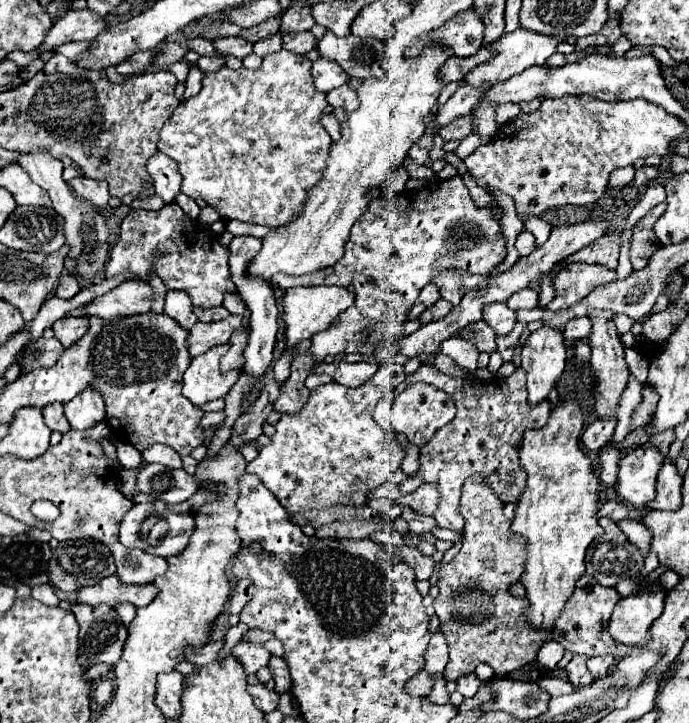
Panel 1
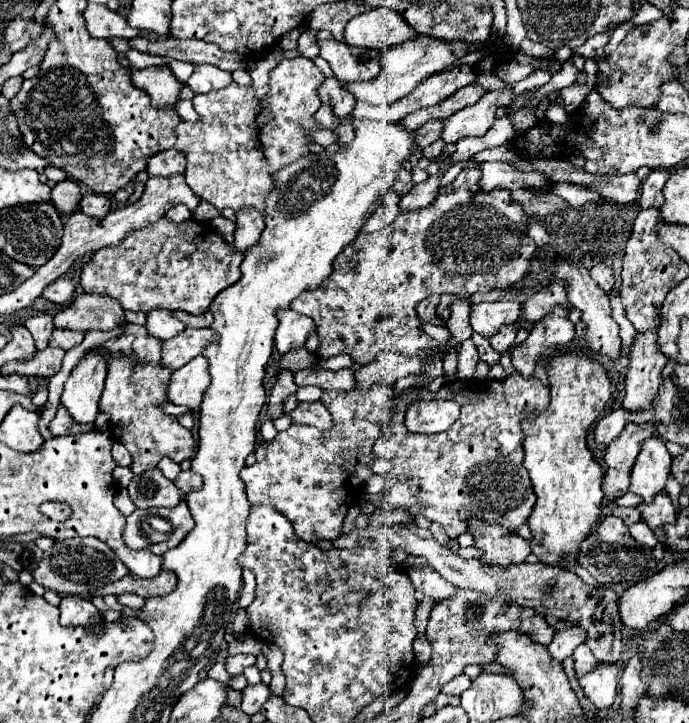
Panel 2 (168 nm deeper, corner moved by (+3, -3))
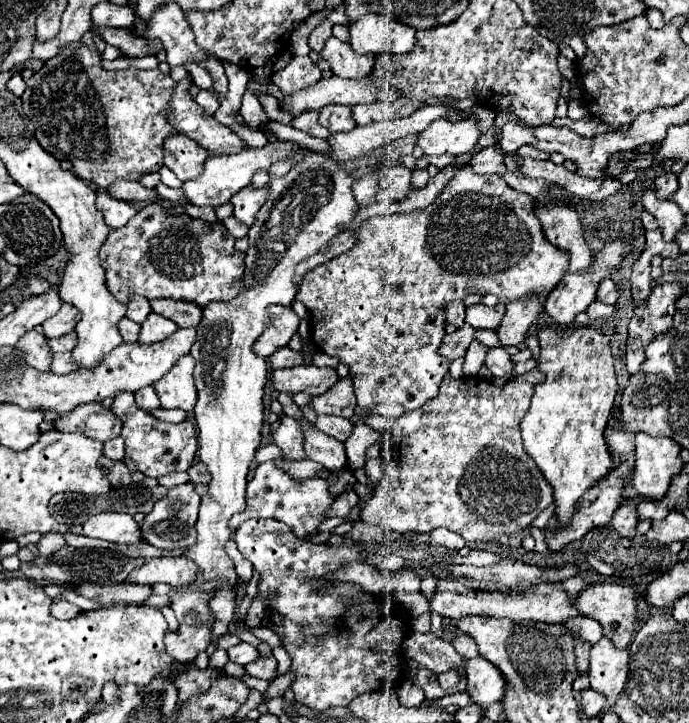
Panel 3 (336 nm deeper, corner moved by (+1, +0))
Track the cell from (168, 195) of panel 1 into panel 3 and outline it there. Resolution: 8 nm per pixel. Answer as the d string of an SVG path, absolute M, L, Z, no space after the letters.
M169 135L163 143L165 165L181 179L193 179L197 171L201 171L201 163L207 159L205 149L201 149L193 139L187 135Z

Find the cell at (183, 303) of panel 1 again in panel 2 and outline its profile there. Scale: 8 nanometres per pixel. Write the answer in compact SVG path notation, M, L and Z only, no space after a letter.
M151 310L147 312L147 324L145 324L147 332L153 336L153 338L159 338L159 340L169 340L169 338L175 338L177 334L181 334L185 330L183 322L179 322L169 310Z

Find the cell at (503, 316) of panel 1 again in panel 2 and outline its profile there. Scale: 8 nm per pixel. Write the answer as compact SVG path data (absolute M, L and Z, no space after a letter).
M515 300L499 302L479 302L471 304L471 328L481 336L493 336L501 326L517 322L521 314L521 304Z

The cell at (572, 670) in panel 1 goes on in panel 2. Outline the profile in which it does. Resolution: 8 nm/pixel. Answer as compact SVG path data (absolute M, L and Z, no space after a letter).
M583 644L583 646L579 646L579 648L575 650L573 658L575 658L575 672L577 672L577 678L581 678L581 676L589 674L593 668L597 668L597 666L599 666L599 660L591 654L589 646L585 646L585 644Z

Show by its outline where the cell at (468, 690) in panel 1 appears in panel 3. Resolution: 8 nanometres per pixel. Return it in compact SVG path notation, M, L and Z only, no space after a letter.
M447 671L447 673L437 675L437 681L439 681L439 685L441 685L445 691L453 691L453 689L459 685L461 675L459 675L457 671Z

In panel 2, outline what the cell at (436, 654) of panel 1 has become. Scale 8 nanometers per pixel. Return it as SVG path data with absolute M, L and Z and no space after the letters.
M417 636L417 640L413 642L413 648L415 648L415 658L417 658L419 664L423 664L423 662L429 660L431 642L427 640L427 636Z

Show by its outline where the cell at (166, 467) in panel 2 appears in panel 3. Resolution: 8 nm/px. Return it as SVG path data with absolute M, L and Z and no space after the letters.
M173 471L173 473L167 473L163 477L159 477L159 483L165 485L165 487L177 487L181 483L187 483L189 481L189 475L183 473L183 471Z

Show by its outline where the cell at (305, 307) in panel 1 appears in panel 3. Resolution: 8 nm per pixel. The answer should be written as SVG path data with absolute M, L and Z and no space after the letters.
M269 307L269 311L273 311L275 319L269 327L269 331L265 331L265 335L261 335L261 339L257 339L257 347L253 347L253 351L257 351L257 355L261 357L269 357L271 353L275 353L281 347L287 347L287 343L291 341L291 337L299 331L299 315L291 309L291 307Z

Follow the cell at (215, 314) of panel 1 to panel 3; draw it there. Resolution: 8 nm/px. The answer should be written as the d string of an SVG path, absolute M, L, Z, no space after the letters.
M155 299L155 301L151 301L151 309L155 313L165 315L167 319L173 319L179 327L197 327L203 317L203 309L199 305L187 303L187 301Z

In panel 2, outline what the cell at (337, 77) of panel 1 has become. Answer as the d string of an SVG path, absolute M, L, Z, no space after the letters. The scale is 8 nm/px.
M325 78L325 82L319 88L319 98L323 104L329 104L335 110L337 118L351 120L351 112L355 108L355 98L347 90L343 90L343 86L337 78Z

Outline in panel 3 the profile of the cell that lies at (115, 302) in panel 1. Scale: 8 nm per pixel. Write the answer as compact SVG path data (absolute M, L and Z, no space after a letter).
M63 303L59 313L43 323L43 333L49 339L51 337L61 337L65 333L71 333L75 329L75 325L79 323L79 319L81 319L79 309L73 307L71 303Z

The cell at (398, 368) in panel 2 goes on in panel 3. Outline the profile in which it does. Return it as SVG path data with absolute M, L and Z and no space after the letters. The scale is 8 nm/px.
M353 375L339 379L325 395L313 397L313 401L311 401L311 407L315 409L315 413L337 415L343 419L351 419L355 405L357 405L357 399L355 399Z

